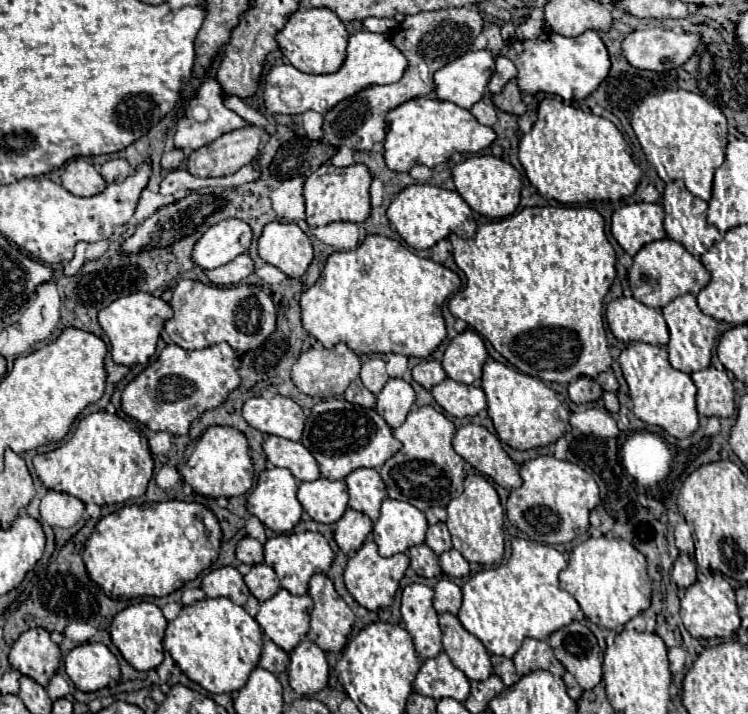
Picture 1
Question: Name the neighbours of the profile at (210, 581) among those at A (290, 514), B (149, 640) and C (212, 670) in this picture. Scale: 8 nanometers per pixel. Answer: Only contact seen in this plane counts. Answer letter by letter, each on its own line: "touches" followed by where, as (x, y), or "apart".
A: apart
B: apart
C: touches (227, 598)

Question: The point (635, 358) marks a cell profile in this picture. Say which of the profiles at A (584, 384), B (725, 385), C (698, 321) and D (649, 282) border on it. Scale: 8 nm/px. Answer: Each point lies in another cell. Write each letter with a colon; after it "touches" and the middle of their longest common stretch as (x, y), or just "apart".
A: apart
B: touches (695, 396)
C: touches (671, 364)
D: apart

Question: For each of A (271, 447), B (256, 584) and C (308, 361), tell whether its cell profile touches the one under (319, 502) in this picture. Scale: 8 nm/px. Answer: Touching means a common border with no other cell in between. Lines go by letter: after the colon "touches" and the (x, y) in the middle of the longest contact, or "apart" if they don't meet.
A: touches (310, 480)
B: apart
C: apart

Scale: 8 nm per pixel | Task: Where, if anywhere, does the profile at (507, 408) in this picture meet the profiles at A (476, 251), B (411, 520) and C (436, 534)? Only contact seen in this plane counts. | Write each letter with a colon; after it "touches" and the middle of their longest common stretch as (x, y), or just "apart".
A: touches (528, 374)
B: apart
C: apart

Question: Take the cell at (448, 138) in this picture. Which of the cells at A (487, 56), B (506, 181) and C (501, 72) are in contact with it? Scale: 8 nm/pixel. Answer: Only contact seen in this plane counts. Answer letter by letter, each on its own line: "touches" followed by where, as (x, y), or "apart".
A: touches (452, 102)
B: touches (476, 153)
C: apart

